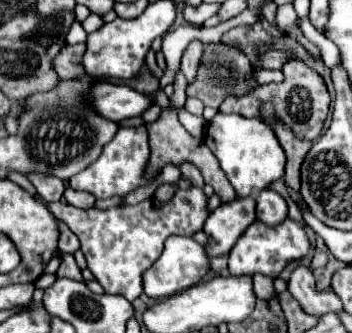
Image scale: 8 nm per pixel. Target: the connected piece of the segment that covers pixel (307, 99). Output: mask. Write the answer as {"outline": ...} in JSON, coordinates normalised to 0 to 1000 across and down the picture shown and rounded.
{"outline":[[[827,180],[821,192],[810,192],[804,228],[810,228],[810,240],[798,252],[730,258],[696,288],[645,288],[634,300],[634,312],[622,318],[622,336],[634,336],[634,342],[668,336],[668,342],[685,342],[696,354],[747,360],[741,318],[764,306],[781,324],[781,354],[798,372],[810,372],[815,384],[827,384],[838,408],[849,408],[861,420],[895,420],[912,402],[912,390],[918,390],[918,366],[929,354],[935,306],[940,306],[929,258],[923,258],[923,240],[912,234],[912,222],[901,210],[872,198],[861,180]]]}

